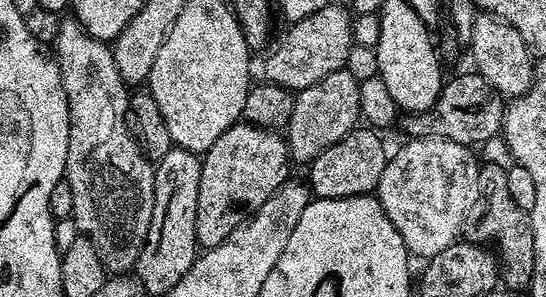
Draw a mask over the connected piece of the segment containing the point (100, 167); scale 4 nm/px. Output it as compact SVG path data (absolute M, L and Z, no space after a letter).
M75 19L61 20L58 27L58 35L54 42L54 60L58 68L60 68L60 78L62 79L62 87L66 91L66 99L68 100L68 150L66 151L66 167L64 168L64 176L70 183L70 192L74 195L74 207L72 208L72 218L76 221L79 232L83 236L89 237L94 243L94 247L98 251L98 255L102 259L105 270L112 275L124 275L129 271L135 270L136 261L140 258L140 253L144 249L144 240L148 234L150 227L150 219L154 211L154 165L149 161L143 153L140 152L139 144L130 132L129 122L126 120L128 115L128 99L130 96L129 86L125 85L122 75L118 75L118 67L114 63L114 55L112 54L112 45L106 41L99 41L91 37L79 21Z

